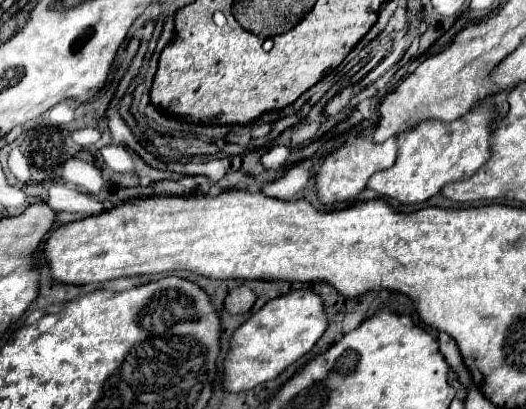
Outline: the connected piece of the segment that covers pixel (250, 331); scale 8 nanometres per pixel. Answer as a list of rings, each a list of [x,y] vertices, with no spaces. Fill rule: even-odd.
[[[292,291],[290,295],[268,301],[260,311],[250,315],[230,337],[230,351],[224,357],[224,377],[222,377],[224,391],[240,393],[240,391],[254,389],[260,383],[276,379],[290,363],[298,361],[316,345],[316,341],[322,337],[326,327],[328,327],[328,319],[324,313],[324,305],[314,291]]]

